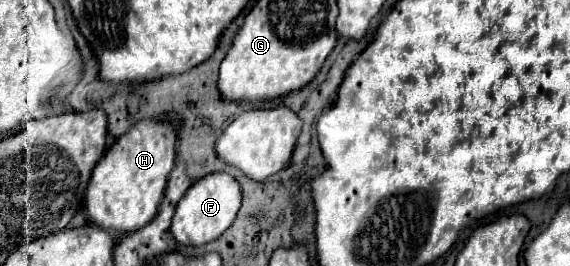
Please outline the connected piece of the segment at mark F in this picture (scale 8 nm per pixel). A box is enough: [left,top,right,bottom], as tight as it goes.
[170,173,242,245]

